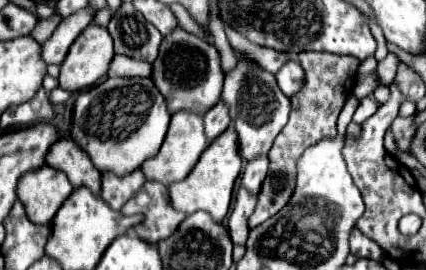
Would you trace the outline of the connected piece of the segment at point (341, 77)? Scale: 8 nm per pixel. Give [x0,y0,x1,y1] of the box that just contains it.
[249,51,361,229]

